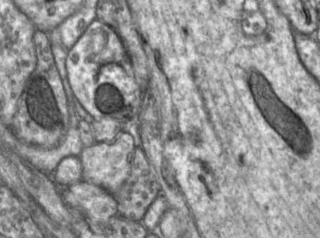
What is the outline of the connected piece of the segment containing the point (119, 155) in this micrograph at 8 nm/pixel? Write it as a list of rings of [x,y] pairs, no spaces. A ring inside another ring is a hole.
[[[122,131],[110,142],[95,142],[79,155],[82,181],[97,185],[115,195],[130,172],[130,161],[139,134]]]

